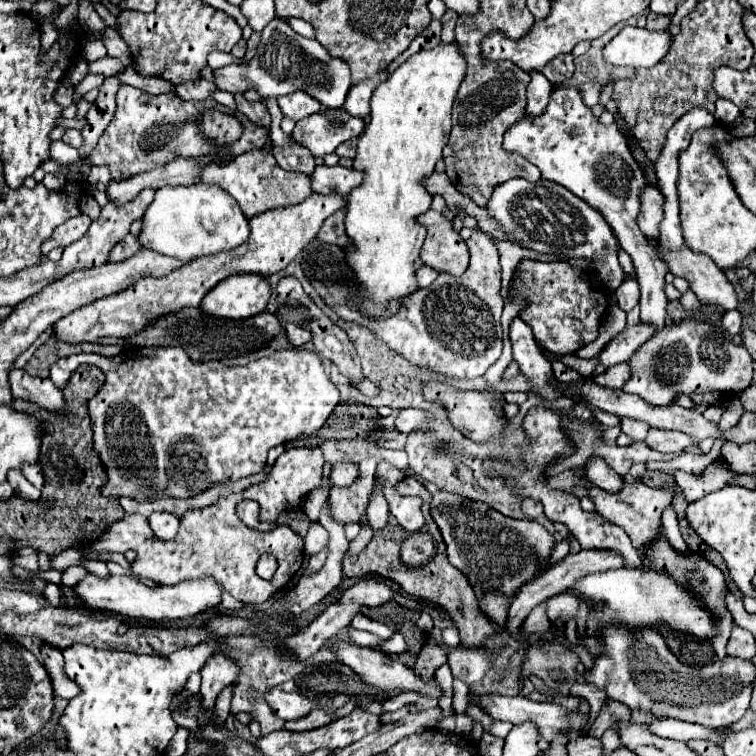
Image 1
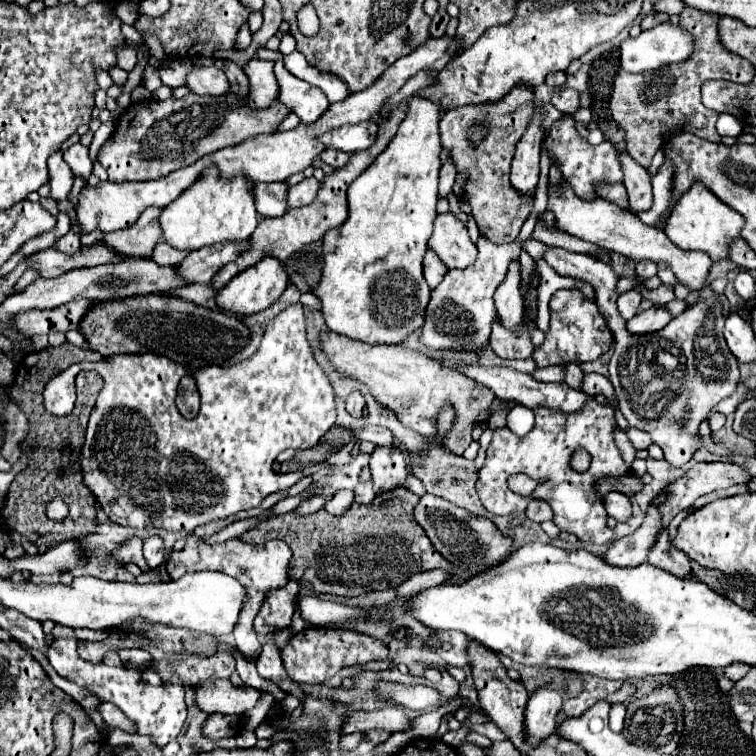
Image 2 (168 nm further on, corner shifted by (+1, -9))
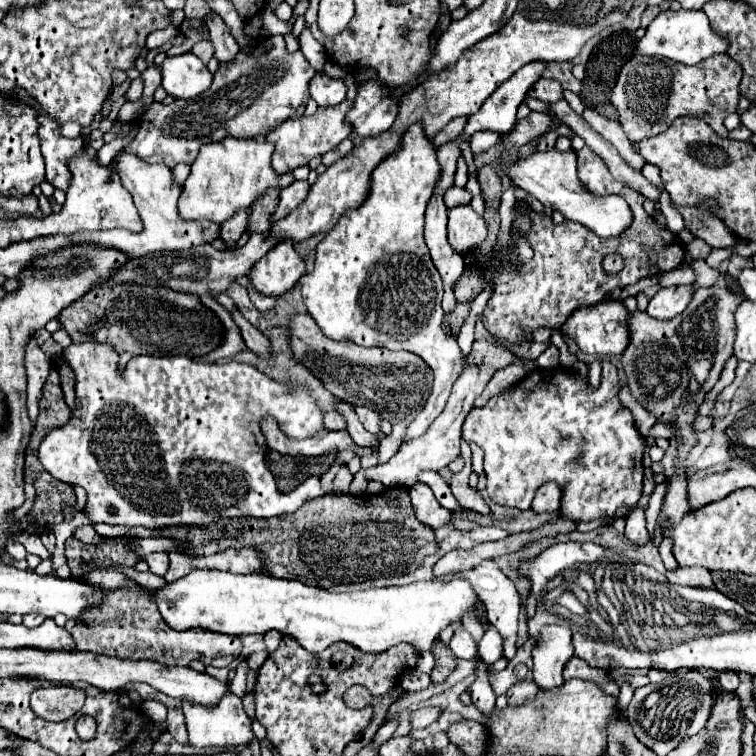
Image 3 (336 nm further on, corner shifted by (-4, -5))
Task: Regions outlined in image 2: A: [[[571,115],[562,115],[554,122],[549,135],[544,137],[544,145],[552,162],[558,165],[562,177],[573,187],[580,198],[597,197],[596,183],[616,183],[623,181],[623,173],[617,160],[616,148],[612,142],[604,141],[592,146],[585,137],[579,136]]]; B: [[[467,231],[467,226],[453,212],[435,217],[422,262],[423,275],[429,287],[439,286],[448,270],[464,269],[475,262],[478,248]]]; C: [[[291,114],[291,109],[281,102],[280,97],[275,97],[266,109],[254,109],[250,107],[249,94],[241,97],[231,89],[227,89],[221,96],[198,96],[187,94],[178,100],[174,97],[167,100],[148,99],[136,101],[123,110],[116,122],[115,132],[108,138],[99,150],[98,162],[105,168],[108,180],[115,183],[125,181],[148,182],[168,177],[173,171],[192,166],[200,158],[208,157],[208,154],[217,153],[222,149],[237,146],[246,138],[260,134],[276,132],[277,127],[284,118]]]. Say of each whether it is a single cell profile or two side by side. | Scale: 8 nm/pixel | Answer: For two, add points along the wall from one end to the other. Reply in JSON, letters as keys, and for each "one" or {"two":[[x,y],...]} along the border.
{"A":"one","B":{"two":[[428,249],[432,249],[440,260],[450,268]]},"C":"one"}

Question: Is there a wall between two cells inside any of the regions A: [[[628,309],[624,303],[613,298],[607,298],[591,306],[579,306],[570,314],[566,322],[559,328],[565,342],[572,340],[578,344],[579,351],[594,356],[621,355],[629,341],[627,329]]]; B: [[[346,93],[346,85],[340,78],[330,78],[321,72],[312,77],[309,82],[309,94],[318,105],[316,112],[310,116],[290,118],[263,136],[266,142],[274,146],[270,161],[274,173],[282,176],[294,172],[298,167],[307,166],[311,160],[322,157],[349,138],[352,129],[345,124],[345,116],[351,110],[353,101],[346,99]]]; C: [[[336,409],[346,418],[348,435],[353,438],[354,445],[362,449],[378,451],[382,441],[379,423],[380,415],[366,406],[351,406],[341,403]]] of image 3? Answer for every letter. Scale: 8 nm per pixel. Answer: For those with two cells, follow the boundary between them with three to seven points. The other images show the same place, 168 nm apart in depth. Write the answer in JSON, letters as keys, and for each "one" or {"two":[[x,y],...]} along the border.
{"A":"one","B":{"two":[[345,99],[335,105],[318,107]]},"C":{"two":[[353,407],[352,409],[359,422],[368,431],[380,436]]}}

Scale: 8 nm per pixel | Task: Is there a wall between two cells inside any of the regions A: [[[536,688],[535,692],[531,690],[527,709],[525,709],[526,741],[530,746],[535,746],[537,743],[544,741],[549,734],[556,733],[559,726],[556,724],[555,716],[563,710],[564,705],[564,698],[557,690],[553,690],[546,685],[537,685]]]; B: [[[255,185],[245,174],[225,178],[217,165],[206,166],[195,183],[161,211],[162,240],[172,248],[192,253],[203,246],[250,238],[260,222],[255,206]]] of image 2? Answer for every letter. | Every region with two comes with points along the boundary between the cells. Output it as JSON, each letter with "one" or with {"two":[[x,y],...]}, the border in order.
{"A":"one","B":"one"}

